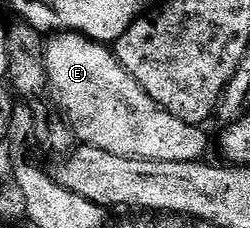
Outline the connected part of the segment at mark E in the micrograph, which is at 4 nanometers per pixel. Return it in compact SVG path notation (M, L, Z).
M59 32L46 39L44 60L48 70L48 84L54 105L70 126L76 139L82 145L101 148L101 152L113 152L113 156L161 160L162 162L197 162L208 157L207 138L198 126L191 126L185 120L177 120L159 107L141 88L133 76L119 63L110 45L95 42L84 34Z

